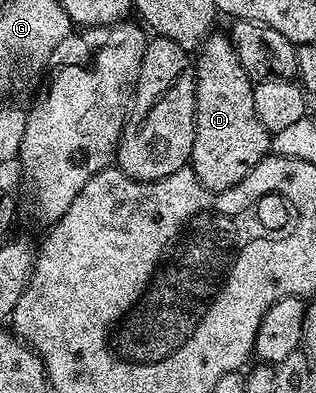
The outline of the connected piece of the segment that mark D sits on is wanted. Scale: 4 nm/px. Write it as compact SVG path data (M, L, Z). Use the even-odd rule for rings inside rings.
M230 34L208 35L198 48L194 65L195 136L189 166L205 189L224 191L241 182L269 154L272 132L257 121L253 109L253 80L241 69Z

